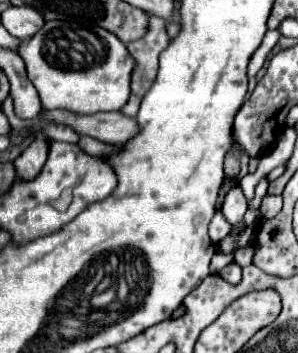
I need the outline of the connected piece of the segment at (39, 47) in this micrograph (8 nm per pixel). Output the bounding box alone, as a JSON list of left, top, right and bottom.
[20,20,136,114]

